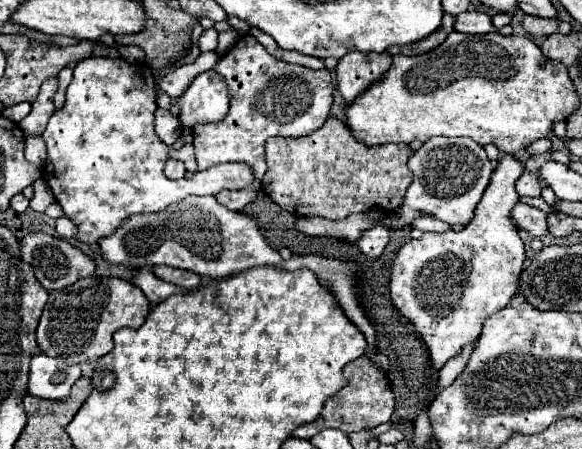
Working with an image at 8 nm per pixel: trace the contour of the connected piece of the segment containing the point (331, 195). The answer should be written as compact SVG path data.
M329 118L323 128L301 138L269 138L265 148L267 172L261 188L275 204L295 216L343 220L353 212L367 212L371 208L391 214L399 210L407 186L413 182L407 160L415 150L409 144L367 148L337 118Z

